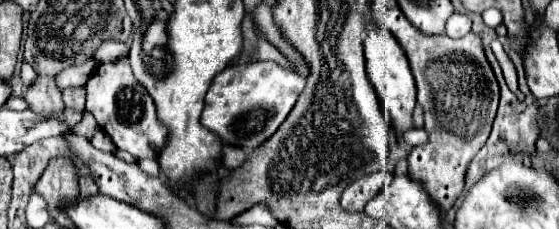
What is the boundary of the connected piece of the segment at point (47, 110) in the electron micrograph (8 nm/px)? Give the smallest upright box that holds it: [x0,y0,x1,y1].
[23,76,65,116]

